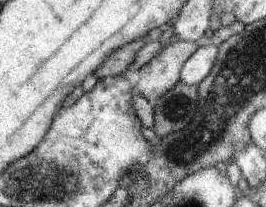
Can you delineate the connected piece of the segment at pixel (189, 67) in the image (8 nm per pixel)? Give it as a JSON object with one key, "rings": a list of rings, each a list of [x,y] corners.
{"rings":[[[204,45],[182,64],[179,71],[179,82],[184,85],[198,85],[214,65],[217,48],[213,45]]]}

